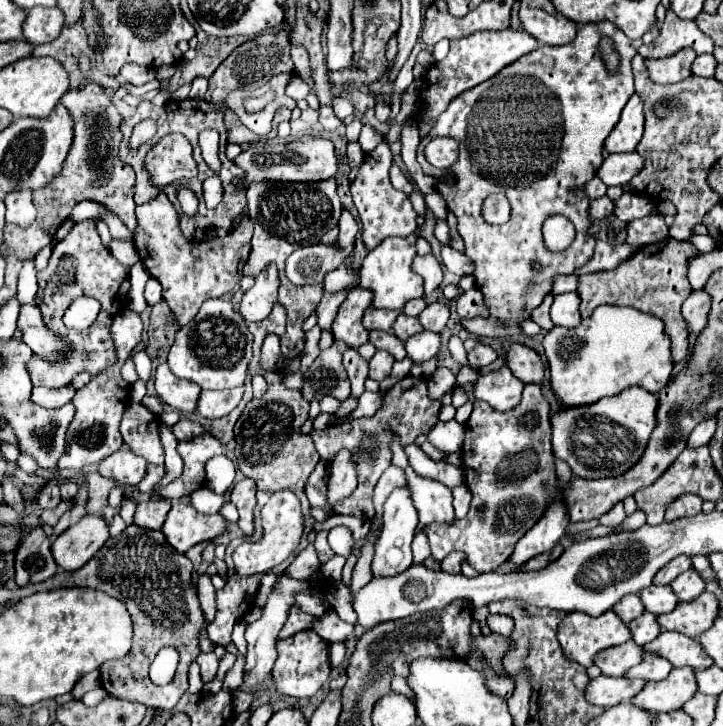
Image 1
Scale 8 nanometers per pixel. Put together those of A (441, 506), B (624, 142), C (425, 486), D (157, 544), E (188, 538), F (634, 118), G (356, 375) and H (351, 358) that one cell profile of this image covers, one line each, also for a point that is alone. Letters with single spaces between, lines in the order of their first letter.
A C
B F
D
E
G H

